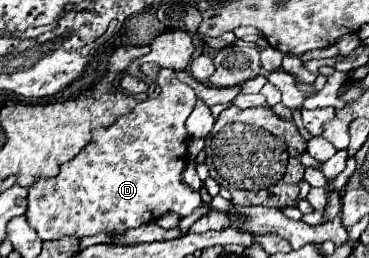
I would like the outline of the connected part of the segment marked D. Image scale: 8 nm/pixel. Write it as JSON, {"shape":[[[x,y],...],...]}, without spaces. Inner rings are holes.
{"shape":[[[160,69],[158,73],[160,93],[140,101],[132,113],[118,117],[112,125],[92,131],[92,143],[76,155],[76,159],[62,163],[60,173],[52,179],[40,179],[28,189],[28,207],[26,219],[36,229],[42,241],[60,239],[66,235],[86,237],[102,231],[122,233],[130,227],[140,227],[142,223],[154,221],[166,211],[176,211],[180,217],[192,215],[198,207],[204,207],[202,197],[182,181],[182,169],[186,167],[186,147],[188,133],[184,121],[194,109],[196,95],[194,89],[180,83],[172,69]]]}

